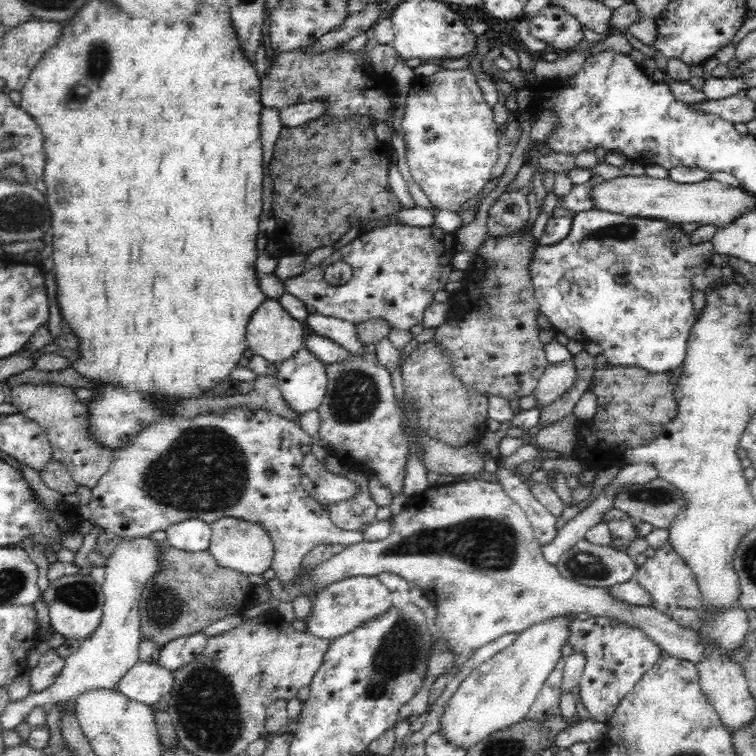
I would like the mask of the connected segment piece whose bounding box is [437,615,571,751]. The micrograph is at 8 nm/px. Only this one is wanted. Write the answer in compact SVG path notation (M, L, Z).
M565 615L534 624L518 634L508 648L472 670L442 709L437 728L439 735L452 748L468 751L486 736L526 719L547 676L562 656L561 648L568 640L570 619L570 615Z

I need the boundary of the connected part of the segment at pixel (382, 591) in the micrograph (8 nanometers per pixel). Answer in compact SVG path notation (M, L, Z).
M353 576L327 584L313 596L310 614L305 624L313 636L328 642L354 632L360 624L377 619L388 607L392 606L391 592L382 584L377 576Z

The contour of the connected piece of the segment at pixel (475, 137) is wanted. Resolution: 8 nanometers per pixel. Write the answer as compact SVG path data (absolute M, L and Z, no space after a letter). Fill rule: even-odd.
M440 69L428 77L417 77L408 92L408 106L406 116L401 120L401 130L406 144L406 163L431 205L458 213L462 204L482 191L492 178L499 151L498 132L492 109L484 101L471 69Z

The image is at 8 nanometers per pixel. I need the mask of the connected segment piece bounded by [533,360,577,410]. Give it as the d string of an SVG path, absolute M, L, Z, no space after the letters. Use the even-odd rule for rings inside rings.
M572 360L556 366L548 365L546 372L540 377L538 386L534 389L533 408L542 410L558 400L574 384L576 375L577 370Z

